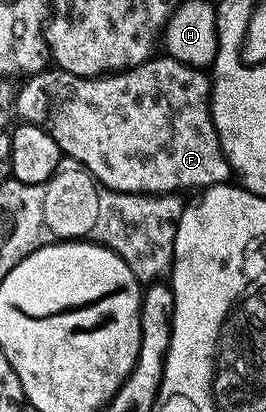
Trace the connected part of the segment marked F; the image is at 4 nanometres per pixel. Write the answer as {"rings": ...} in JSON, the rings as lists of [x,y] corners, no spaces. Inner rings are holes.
{"rings":[[[151,57],[147,62],[140,63],[137,67],[132,67],[130,71],[119,71],[112,75],[99,75],[96,79],[84,79],[60,69],[46,69],[37,75],[30,75],[22,82],[25,84],[20,84],[17,92],[16,114],[24,122],[36,127],[42,127],[47,133],[51,133],[51,137],[55,137],[55,145],[59,145],[62,156],[69,158],[70,155],[74,164],[80,165],[86,171],[90,171],[104,187],[110,187],[112,191],[126,191],[136,195],[168,195],[176,191],[185,193],[188,187],[204,189],[226,182],[230,178],[231,172],[229,163],[225,160],[225,154],[221,148],[213,118],[209,112],[210,76],[200,67],[188,67],[187,64],[168,57],[157,58]]]}

